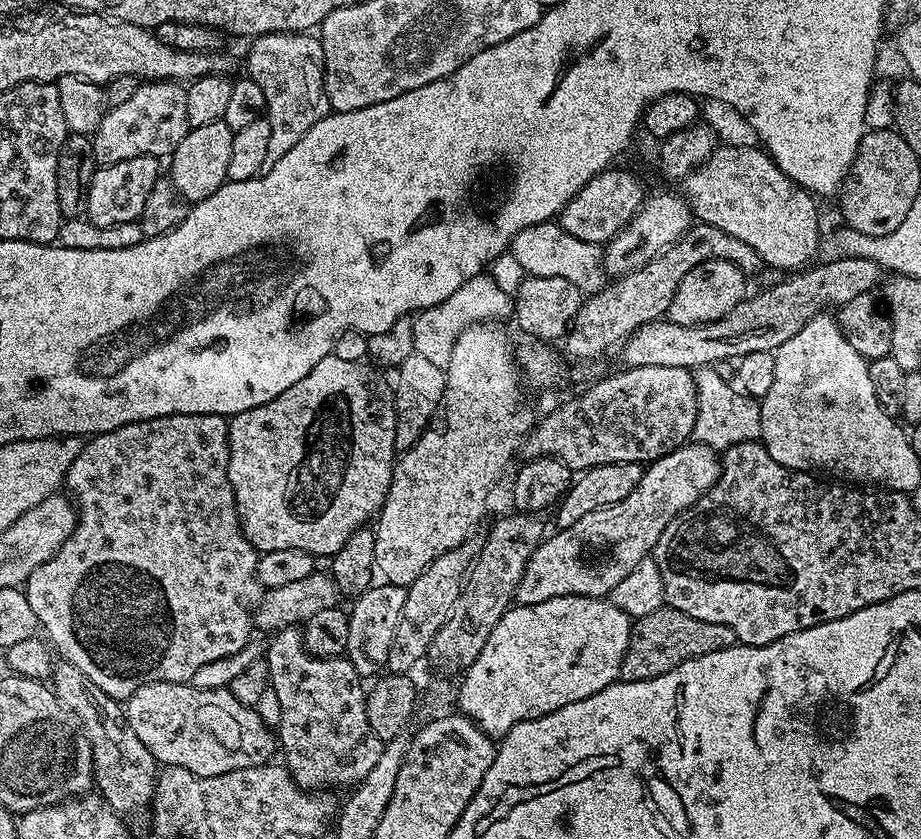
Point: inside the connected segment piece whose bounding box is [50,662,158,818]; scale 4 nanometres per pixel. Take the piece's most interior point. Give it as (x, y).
(126, 772)

